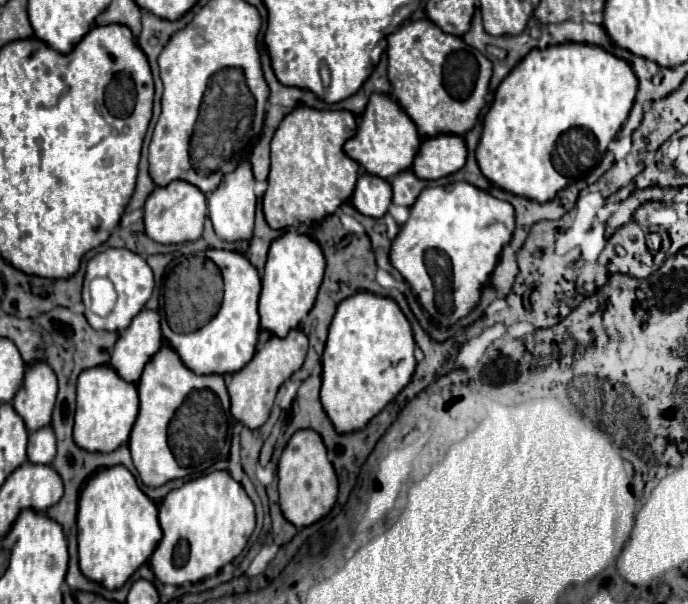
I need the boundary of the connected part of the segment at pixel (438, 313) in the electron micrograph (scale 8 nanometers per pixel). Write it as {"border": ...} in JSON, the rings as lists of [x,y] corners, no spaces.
{"border":[[[455,182],[447,188],[425,188],[419,194],[419,200],[411,206],[409,220],[399,230],[395,244],[391,244],[391,264],[409,282],[429,318],[437,326],[449,328],[479,304],[481,292],[491,280],[491,272],[495,270],[503,246],[511,242],[513,230],[515,216],[511,204],[493,198],[491,194],[471,186],[469,182]]]}

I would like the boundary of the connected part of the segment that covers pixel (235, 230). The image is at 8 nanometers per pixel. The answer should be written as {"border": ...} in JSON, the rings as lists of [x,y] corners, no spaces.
{"border":[[[241,162],[235,172],[223,176],[219,188],[209,198],[209,218],[213,222],[215,234],[225,242],[237,242],[237,240],[251,240],[253,236],[253,220],[255,220],[255,178],[251,172],[251,166],[247,162]]]}

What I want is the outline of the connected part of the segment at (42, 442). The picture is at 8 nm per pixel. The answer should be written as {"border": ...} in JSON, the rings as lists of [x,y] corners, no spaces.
{"border":[[[51,426],[39,428],[35,432],[29,434],[29,444],[27,444],[27,460],[31,464],[45,464],[49,466],[55,458],[55,434],[51,430]]]}

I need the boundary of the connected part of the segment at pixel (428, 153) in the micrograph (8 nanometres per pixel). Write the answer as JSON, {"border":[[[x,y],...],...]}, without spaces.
{"border":[[[441,134],[435,138],[423,140],[411,172],[421,180],[437,180],[449,176],[463,168],[467,158],[467,148],[461,136]]]}

